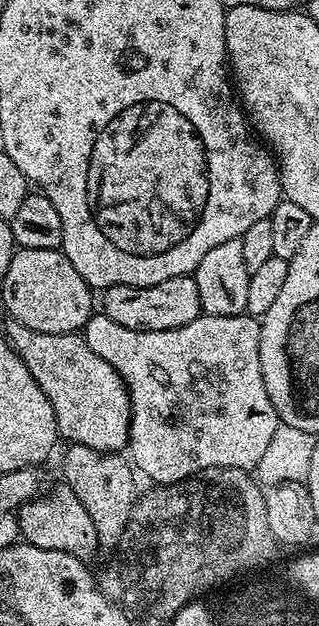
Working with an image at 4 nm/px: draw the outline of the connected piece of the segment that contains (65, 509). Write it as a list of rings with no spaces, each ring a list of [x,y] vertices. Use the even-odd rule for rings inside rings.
[[[60,487],[48,495],[34,497],[19,506],[19,536],[26,544],[33,547],[45,547],[45,551],[65,551],[74,557],[91,559],[95,552],[100,552],[97,530],[93,519],[85,509],[85,504],[77,499],[71,489]]]

